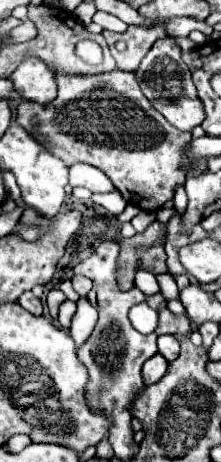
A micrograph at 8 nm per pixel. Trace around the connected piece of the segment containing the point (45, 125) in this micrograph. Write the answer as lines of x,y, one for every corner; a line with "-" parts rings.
113,70
93,76
55,74
59,94
49,104
23,100
17,108
17,122
51,154
67,166
87,162
101,168
121,196
141,210
155,212
173,200
175,188
185,184
181,170
181,148
191,134
173,128
143,96
135,74

